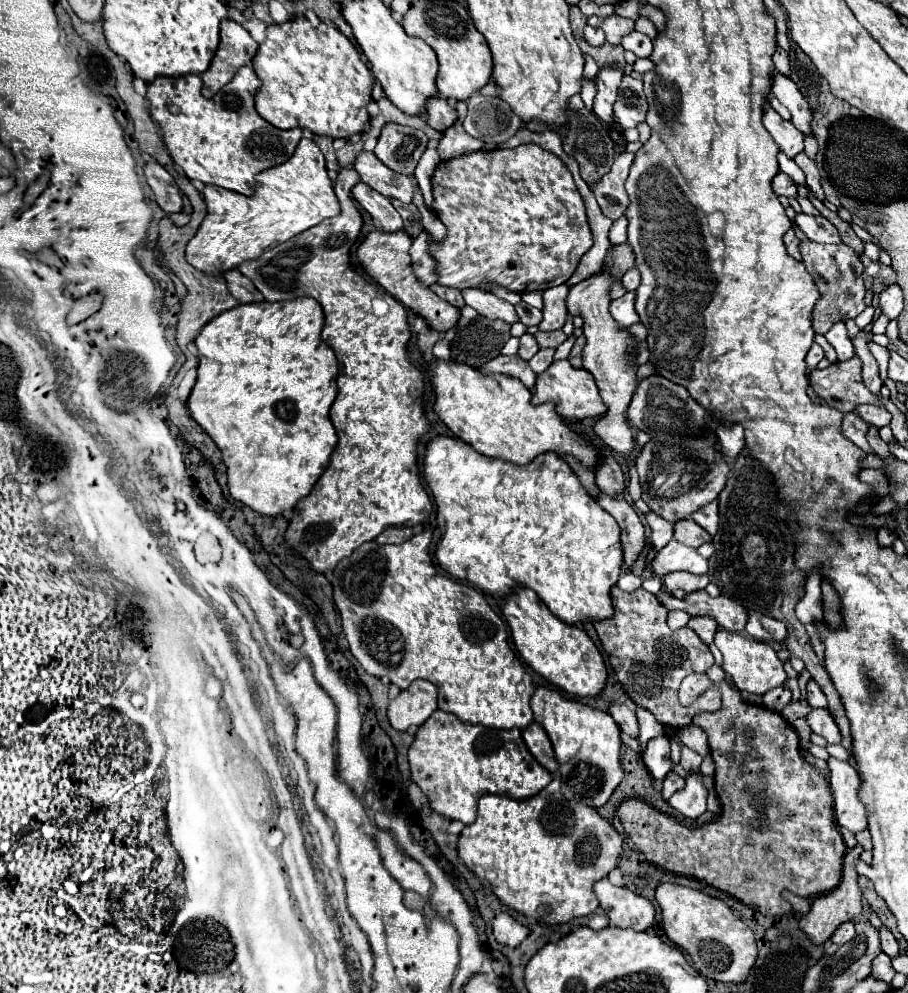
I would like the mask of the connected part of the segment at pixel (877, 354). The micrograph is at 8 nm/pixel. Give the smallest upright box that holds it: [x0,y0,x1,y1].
[868,339,889,379]

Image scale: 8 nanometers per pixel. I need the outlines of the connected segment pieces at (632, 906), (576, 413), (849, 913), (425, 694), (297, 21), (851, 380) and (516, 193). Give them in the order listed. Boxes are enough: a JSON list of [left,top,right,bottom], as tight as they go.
[[593,879,655,931],[533,361,605,419],[799,845,863,945],[389,681,437,731],[253,17,375,139],[809,355,879,413],[429,145,593,293]]

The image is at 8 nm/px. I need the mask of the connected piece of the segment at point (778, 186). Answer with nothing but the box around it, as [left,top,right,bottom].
[773,173,797,197]

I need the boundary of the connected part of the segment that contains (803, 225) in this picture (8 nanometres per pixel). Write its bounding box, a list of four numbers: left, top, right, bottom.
[795,213,841,243]

